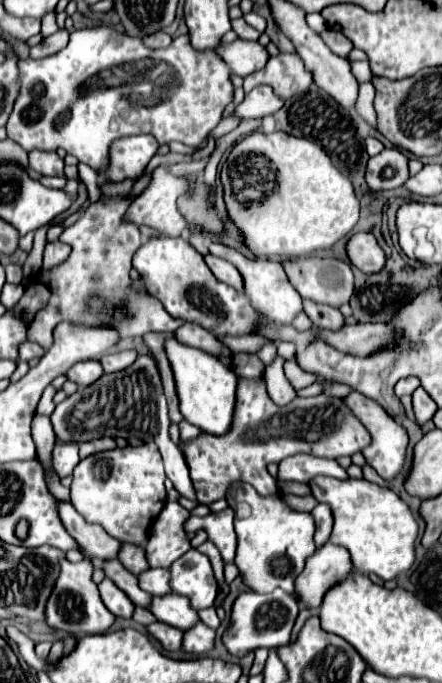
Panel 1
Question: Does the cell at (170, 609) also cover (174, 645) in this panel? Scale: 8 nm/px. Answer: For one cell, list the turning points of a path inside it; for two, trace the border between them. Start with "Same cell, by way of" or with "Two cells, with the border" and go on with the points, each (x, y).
Two cells, with the border (157, 621), (167, 623), (167, 625), (172, 625), (173, 627), (178, 627), (181, 631), (184, 632)

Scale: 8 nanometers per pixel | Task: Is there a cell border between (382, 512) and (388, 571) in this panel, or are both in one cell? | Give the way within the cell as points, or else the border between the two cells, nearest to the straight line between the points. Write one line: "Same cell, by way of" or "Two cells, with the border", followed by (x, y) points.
Same cell, by way of (384, 534)

